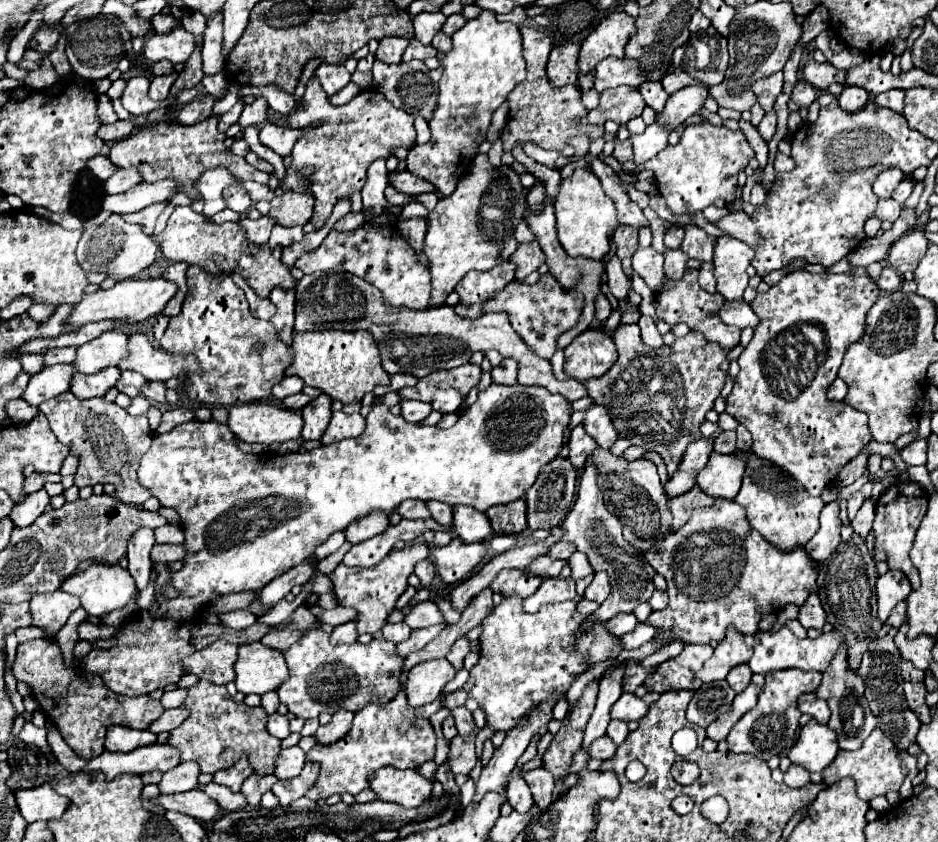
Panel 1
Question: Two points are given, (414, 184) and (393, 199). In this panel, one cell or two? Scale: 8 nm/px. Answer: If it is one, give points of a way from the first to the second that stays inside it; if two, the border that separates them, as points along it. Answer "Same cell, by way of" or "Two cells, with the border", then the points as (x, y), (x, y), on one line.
Two cells, with the border (389, 188), (393, 188), (400, 193), (413, 196)

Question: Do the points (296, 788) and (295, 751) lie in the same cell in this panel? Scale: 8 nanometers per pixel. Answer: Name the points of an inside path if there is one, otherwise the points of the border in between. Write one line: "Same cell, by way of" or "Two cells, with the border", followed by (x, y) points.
Two cells, with the border (279, 781), (291, 780), (292, 778), (296, 778), (296, 776), (299, 776), (300, 772), (302, 772), (302, 770), (304, 769), (305, 763), (307, 761)

